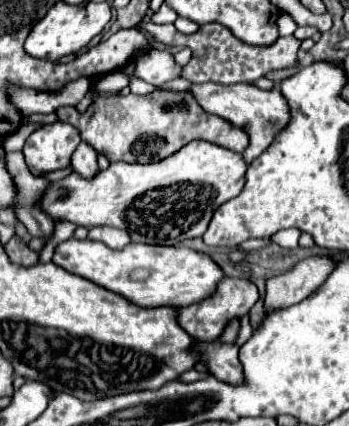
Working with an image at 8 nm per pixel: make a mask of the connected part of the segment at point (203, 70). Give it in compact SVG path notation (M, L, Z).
M145 22L145 30L165 46L169 44L187 44L193 50L191 62L185 66L183 78L189 78L191 82L217 82L217 84L237 84L237 82L253 82L263 78L271 70L293 66L297 60L299 40L295 36L279 36L269 46L253 46L247 42L241 42L239 38L233 38L233 32L229 32L221 24L205 24L195 34L181 34L173 24L153 24Z

